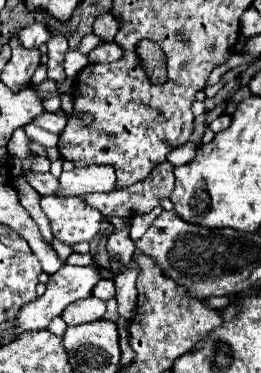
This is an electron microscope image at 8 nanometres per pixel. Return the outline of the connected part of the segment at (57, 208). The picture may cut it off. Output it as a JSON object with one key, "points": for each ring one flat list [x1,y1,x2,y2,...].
{"points":[[43,196,41,208,51,222,53,236,69,246,83,240,91,242,101,230,101,212,87,206,81,198]]}

